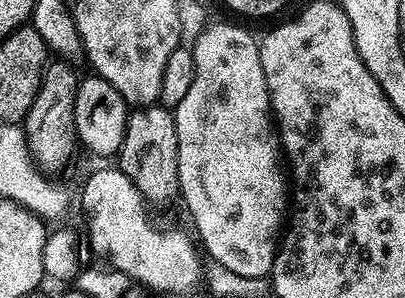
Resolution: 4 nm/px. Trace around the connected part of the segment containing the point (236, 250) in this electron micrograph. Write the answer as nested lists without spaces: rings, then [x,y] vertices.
[[[205,28],[199,32],[199,37],[192,42],[194,50],[194,78],[192,87],[188,87],[188,95],[180,99],[180,103],[172,110],[174,122],[176,123],[176,139],[178,140],[178,187],[180,190],[180,201],[186,204],[190,217],[194,220],[194,229],[198,232],[197,240],[202,240],[201,248],[210,252],[209,258],[219,261],[228,271],[236,271],[236,275],[245,277],[266,277],[274,268],[274,255],[276,246],[280,241],[282,229],[282,216],[288,213],[288,177],[284,172],[284,153],[280,148],[280,138],[276,132],[276,121],[272,116],[270,108],[270,92],[268,83],[264,79],[264,67],[260,67],[260,55],[258,47],[236,47],[236,43],[244,39],[218,39],[222,43],[212,43],[212,31]]]

